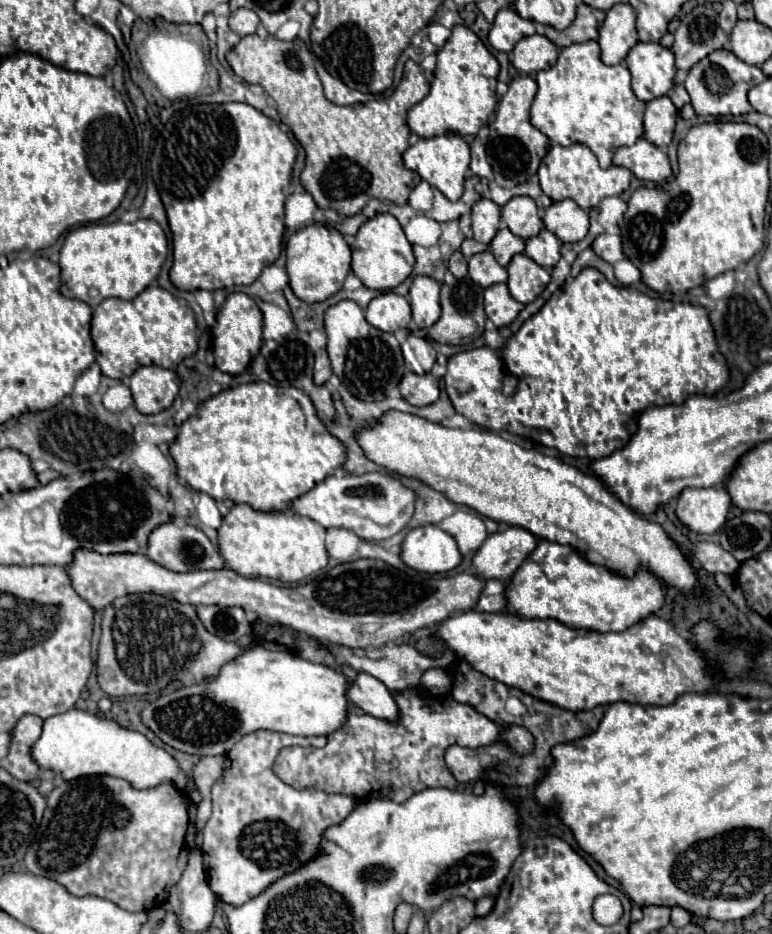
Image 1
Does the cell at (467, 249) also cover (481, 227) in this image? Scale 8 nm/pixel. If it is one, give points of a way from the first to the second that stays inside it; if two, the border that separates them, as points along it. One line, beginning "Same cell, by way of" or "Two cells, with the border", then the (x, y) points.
Two cells, with the border (473, 238), (480, 241), (480, 243), (485, 243), (486, 245), (489, 245)

